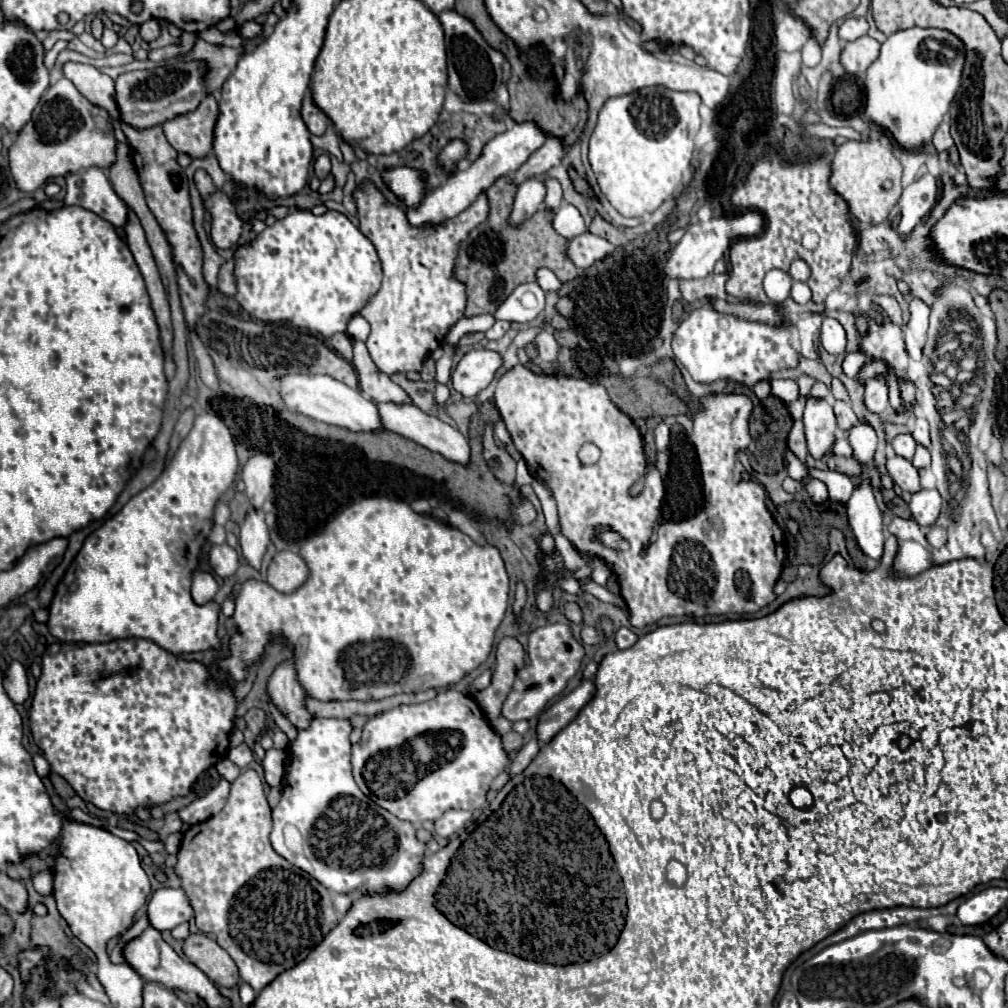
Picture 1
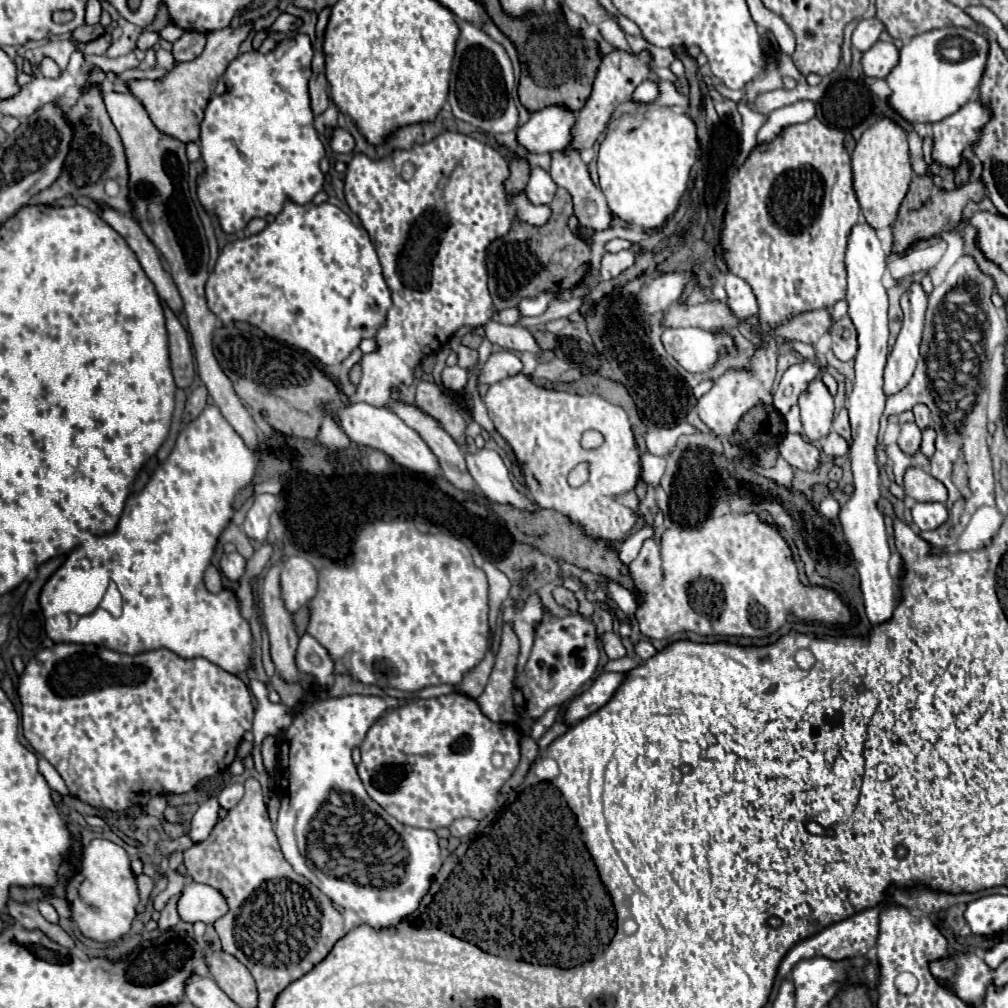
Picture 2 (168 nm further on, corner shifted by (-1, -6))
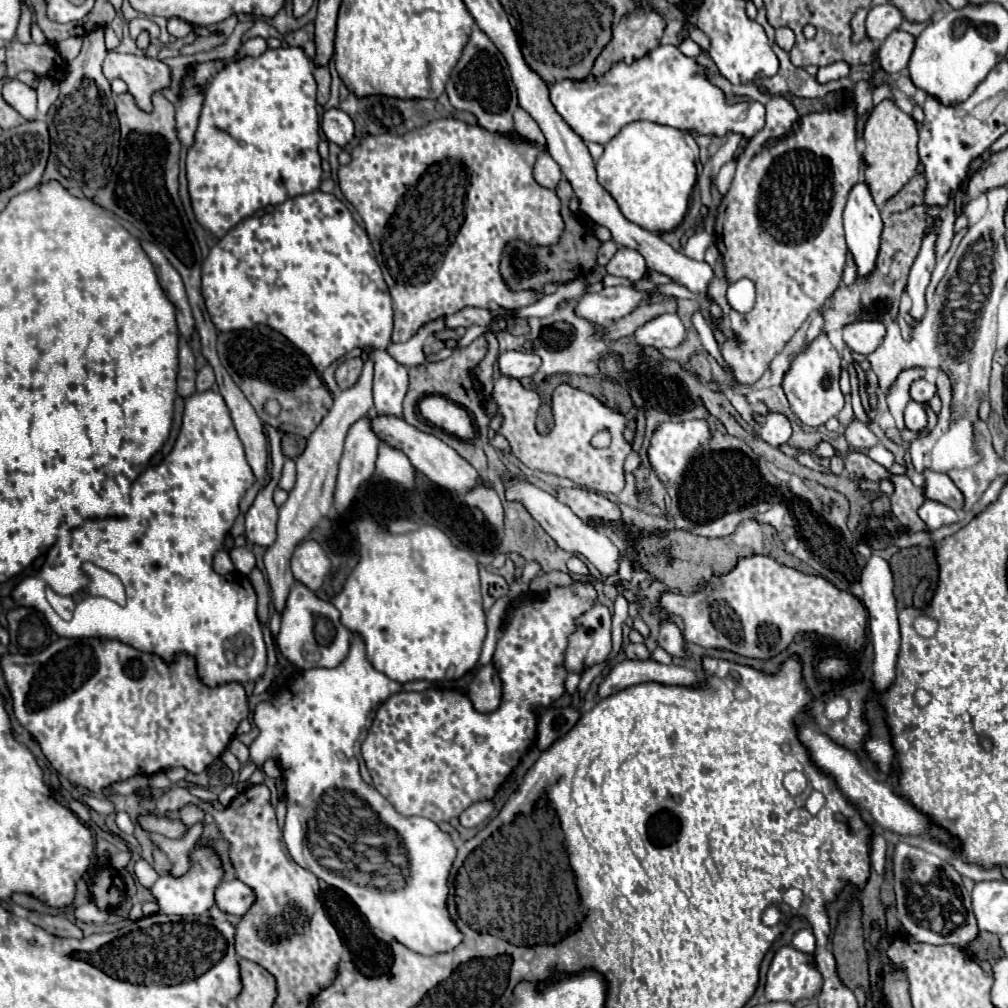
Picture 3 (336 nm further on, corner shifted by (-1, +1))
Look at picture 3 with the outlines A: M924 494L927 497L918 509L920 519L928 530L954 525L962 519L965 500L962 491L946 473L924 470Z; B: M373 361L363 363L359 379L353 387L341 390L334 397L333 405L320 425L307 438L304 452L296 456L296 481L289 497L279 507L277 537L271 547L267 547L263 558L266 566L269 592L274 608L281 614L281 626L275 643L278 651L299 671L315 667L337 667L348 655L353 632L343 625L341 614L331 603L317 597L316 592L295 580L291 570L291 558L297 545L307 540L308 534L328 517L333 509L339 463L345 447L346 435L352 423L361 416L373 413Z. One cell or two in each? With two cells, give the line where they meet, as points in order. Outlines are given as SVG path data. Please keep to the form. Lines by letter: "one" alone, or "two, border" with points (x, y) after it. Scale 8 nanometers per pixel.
A: two, border (927, 499), (930, 498), (941, 502), (961, 513)
B: two, border (295, 580), (287, 596), (280, 612)

